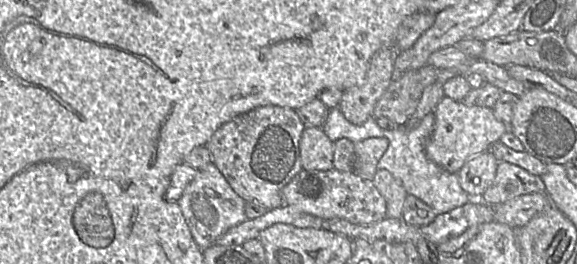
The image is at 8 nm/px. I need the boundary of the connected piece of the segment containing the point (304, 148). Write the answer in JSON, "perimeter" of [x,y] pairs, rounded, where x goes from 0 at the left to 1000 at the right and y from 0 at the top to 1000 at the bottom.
{"perimeter":[[[555,481],[527,489],[520,527],[523,644],[568,648],[577,640],[579,538]]]}

